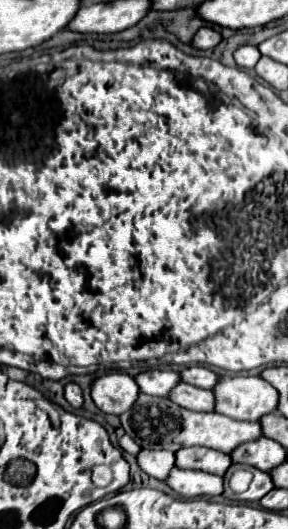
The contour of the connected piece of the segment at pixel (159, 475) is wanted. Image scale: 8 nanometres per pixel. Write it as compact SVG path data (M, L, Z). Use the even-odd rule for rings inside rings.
M145 450L137 454L139 468L157 480L165 480L169 470L175 466L175 454L171 450Z

